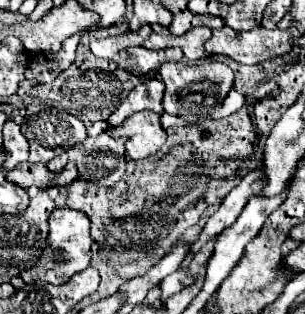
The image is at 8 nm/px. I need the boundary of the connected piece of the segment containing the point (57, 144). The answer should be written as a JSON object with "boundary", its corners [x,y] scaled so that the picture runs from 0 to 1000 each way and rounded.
{"boundary":[[[144,328],[92,334],[85,366],[79,366],[79,392],[66,404],[72,404],[79,436],[98,455],[98,513],[105,519],[157,519],[184,494],[210,487],[216,475],[230,475],[282,443],[282,404],[256,373],[184,347],[177,334],[144,334]]]}

